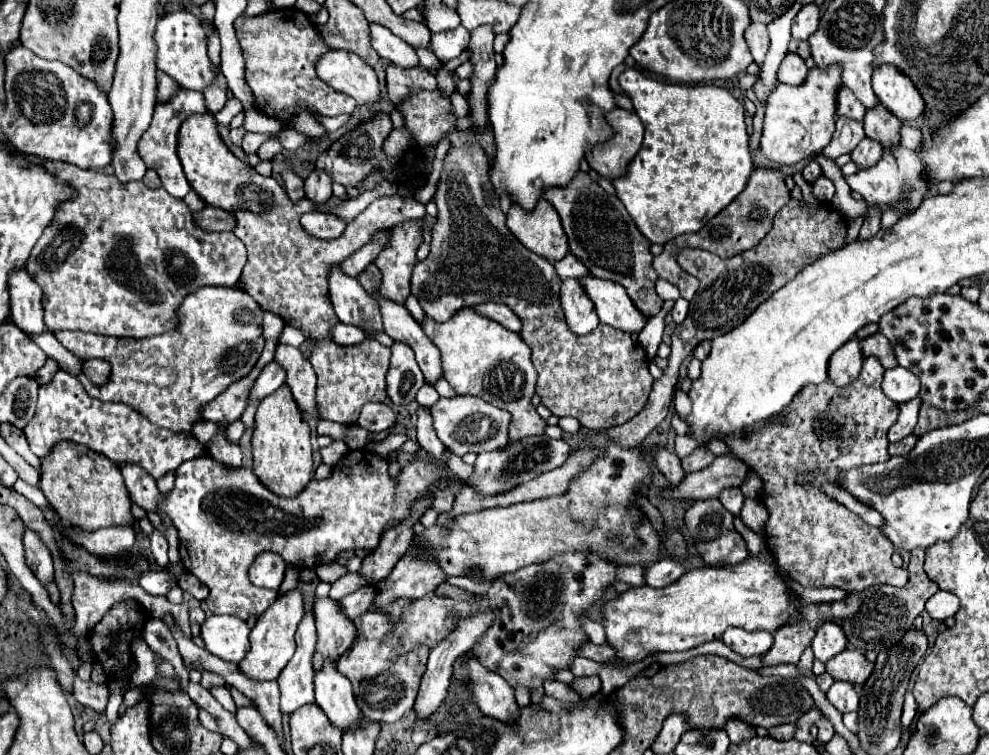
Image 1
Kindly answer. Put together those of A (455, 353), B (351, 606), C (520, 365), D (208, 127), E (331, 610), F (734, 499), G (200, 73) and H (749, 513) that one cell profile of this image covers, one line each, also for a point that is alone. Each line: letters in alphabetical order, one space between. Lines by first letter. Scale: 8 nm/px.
A C
B
D
E
F
G
H

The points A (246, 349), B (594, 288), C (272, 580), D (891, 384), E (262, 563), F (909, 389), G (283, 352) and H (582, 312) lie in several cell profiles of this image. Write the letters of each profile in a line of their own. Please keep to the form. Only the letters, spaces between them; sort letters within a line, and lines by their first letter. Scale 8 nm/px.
A
B
C E
D F
G
H

